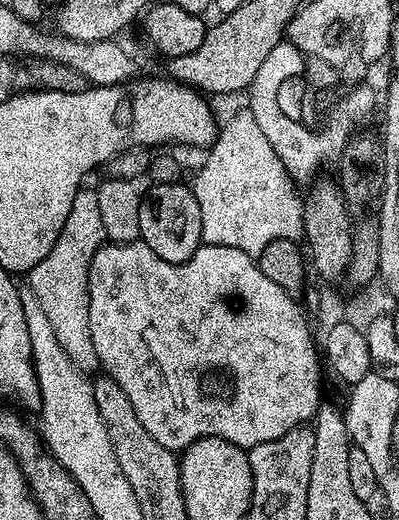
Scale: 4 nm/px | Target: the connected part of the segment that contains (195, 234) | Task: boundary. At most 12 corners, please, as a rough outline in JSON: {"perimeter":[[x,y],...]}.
{"perimeter":[[153,184],[140,239],[169,263],[203,246],[189,186]]}

